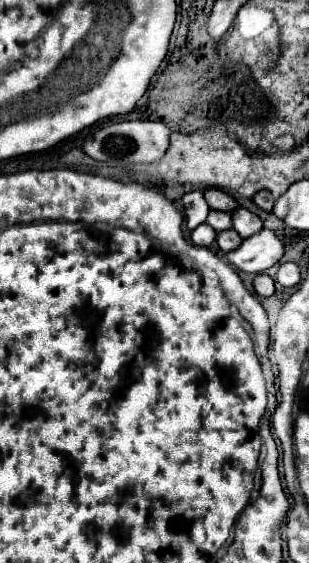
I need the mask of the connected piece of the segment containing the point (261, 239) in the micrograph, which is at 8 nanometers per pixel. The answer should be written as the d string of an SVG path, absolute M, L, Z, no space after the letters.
M269 229L243 239L243 243L227 253L231 265L245 273L263 273L283 257L283 245L277 235Z

